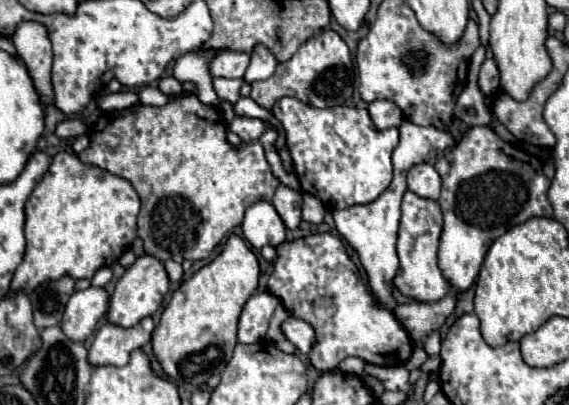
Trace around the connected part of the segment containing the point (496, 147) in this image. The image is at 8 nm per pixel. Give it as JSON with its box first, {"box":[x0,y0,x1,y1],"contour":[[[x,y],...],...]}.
{"box":[434,126,552,292],"contour":[[[474,126],[470,128],[454,148],[446,150],[434,164],[438,174],[442,176],[442,194],[440,194],[440,208],[444,214],[444,228],[440,236],[438,246],[438,266],[444,272],[444,276],[450,280],[452,288],[458,292],[468,290],[482,266],[482,260],[490,248],[490,242],[498,236],[502,236],[506,230],[510,230],[516,224],[526,222],[534,216],[552,216],[552,206],[548,202],[548,188],[550,180],[542,174],[538,166],[532,166],[520,150],[516,150],[512,144],[504,142],[496,136],[496,132],[488,126]]]}

